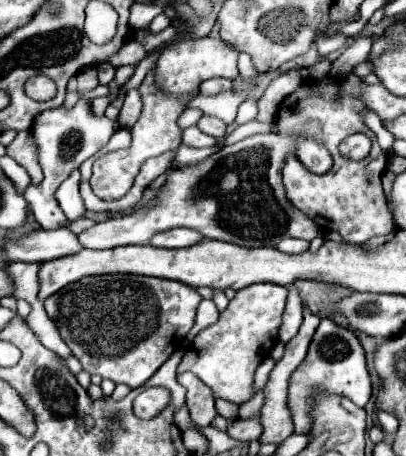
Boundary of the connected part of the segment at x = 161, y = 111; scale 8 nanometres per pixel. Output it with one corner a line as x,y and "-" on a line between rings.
154,66
148,70
146,78
142,80
140,94
142,94
144,108
142,108
140,120
132,128
132,146
128,150
104,154
102,158
94,162
90,186
94,194
100,196
102,200
114,200
114,198
124,196
130,190
130,180
134,180
144,160
176,150
182,142
182,128
178,126
178,118
194,96
186,96
186,100
178,100
178,96
166,96
166,92
158,92
158,88
154,88

